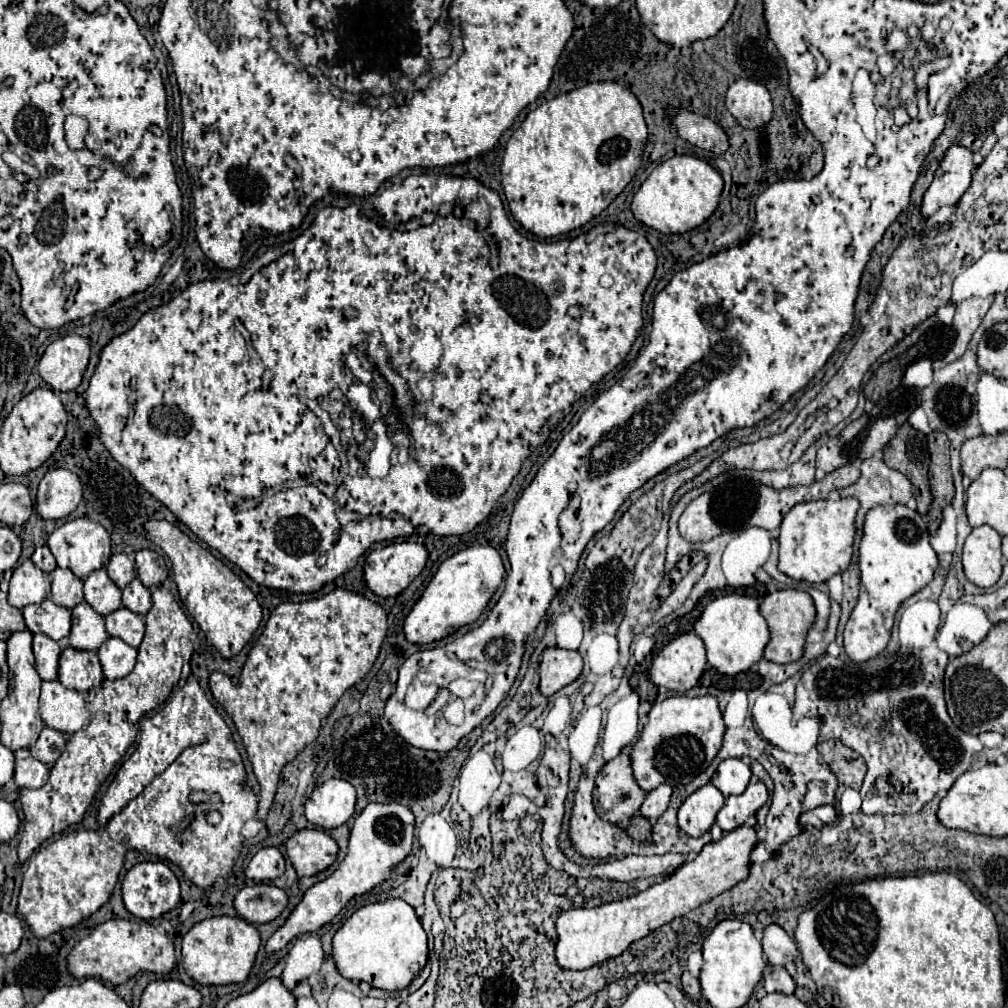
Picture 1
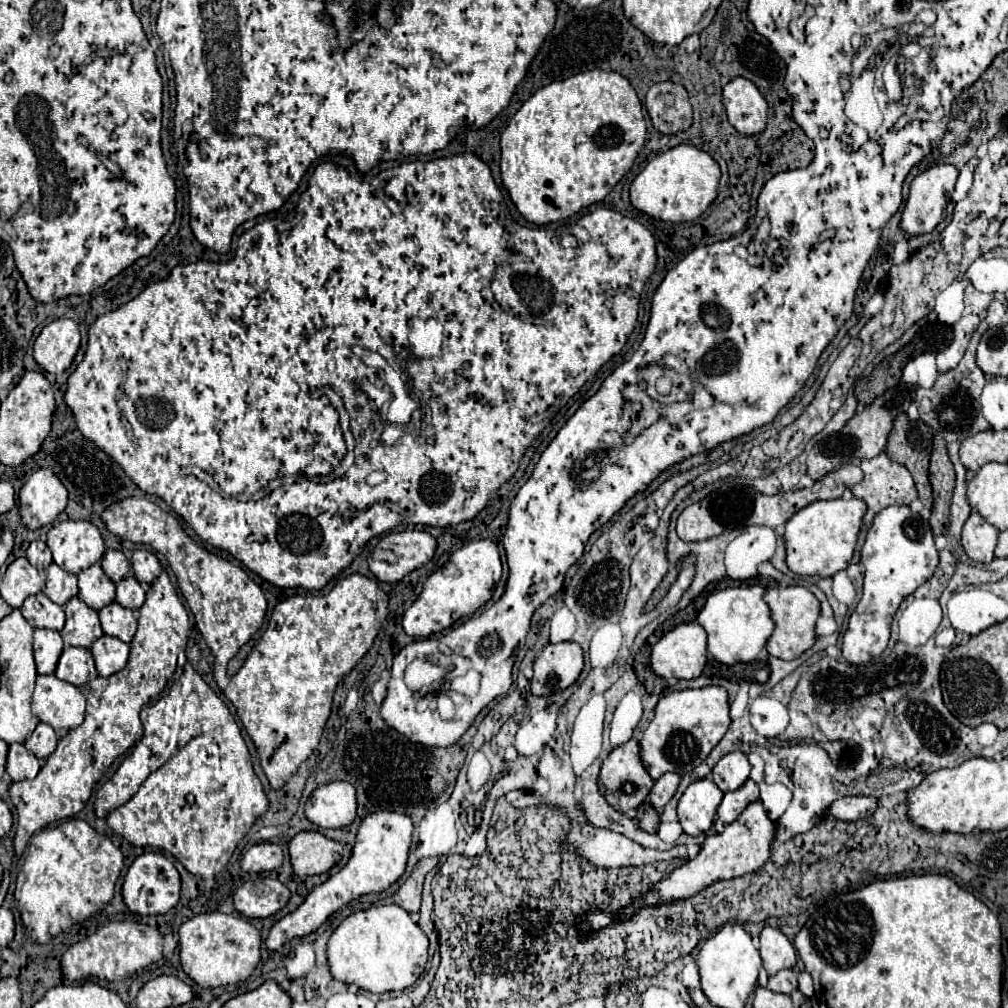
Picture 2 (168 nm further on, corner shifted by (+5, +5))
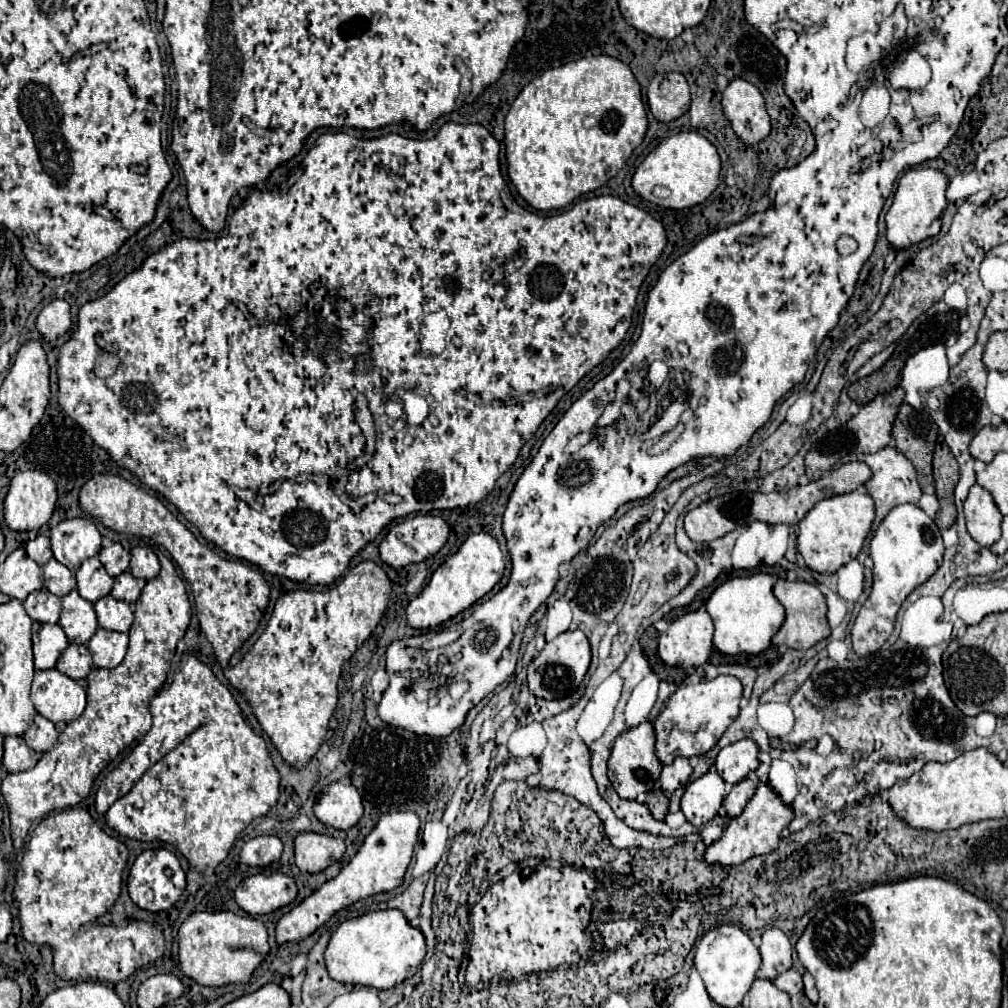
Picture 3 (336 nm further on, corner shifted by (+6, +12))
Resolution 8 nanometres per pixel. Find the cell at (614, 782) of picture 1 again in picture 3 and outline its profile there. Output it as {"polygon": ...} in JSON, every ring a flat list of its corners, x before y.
{"polygon":[[642,722,636,728,630,728,622,732,612,748,612,754,608,758,608,770,614,774,618,782,618,796,624,800,636,800,638,794,650,792,654,784,658,782,658,776,662,772,662,764,654,754,654,728,650,722]]}

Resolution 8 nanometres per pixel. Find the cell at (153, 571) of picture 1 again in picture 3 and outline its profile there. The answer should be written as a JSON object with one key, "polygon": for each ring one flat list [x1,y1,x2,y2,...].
{"polygon":[[134,546,130,552,132,552,130,572,132,572,136,578,152,580,154,576,158,576,158,572,160,572,160,564,158,564,156,554,154,554,150,548]]}

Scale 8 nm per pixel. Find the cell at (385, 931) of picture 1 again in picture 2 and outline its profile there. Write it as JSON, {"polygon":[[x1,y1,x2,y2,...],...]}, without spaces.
{"polygon":[[383,905,383,907,371,907,367,911,349,915,329,937,327,959,329,959,329,969,331,969,333,979,347,983,347,985,353,983,365,991,381,995,387,991,403,991,419,979,427,963,427,947,429,947,427,935,421,931,417,923,411,921,407,911,395,905]]}

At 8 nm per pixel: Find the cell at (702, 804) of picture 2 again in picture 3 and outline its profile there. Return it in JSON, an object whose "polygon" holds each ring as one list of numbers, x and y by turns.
{"polygon":[[708,770,704,776,696,778,682,796,682,812,686,820,700,828,710,822,716,814,726,796,726,784,718,776,716,770]]}

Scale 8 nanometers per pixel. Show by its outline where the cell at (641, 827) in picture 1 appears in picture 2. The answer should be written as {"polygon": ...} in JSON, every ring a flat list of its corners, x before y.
{"polygon":[[645,801,643,805,637,807,637,823,647,833,655,833,657,831,657,827,659,827,659,813,649,801]]}

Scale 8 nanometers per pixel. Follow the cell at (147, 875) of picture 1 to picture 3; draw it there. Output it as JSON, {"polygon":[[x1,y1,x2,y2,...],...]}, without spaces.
{"polygon":[[156,848,156,850,144,850,136,862,130,868,128,876,128,894,136,906,148,912,162,912,168,910,184,892,186,888,186,876,184,870,180,868,180,862,174,852]]}

